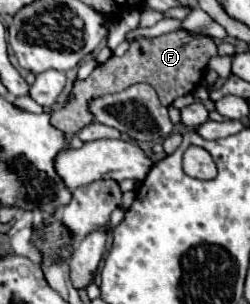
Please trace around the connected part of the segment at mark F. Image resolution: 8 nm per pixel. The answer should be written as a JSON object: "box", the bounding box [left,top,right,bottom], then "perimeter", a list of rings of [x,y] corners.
{"box":[51,29,217,135],"perimeter":[[[177,29],[153,39],[141,39],[129,43],[129,49],[123,57],[111,55],[105,63],[95,67],[95,71],[89,75],[87,81],[75,81],[75,87],[71,91],[73,99],[65,109],[51,113],[51,123],[67,135],[77,135],[83,127],[93,123],[93,115],[87,111],[87,103],[91,99],[123,91],[137,83],[149,83],[157,91],[161,103],[171,105],[173,99],[193,93],[193,89],[203,81],[207,73],[209,59],[215,55],[217,55],[217,45],[213,43],[213,39],[205,35],[189,35],[187,29]]]}

